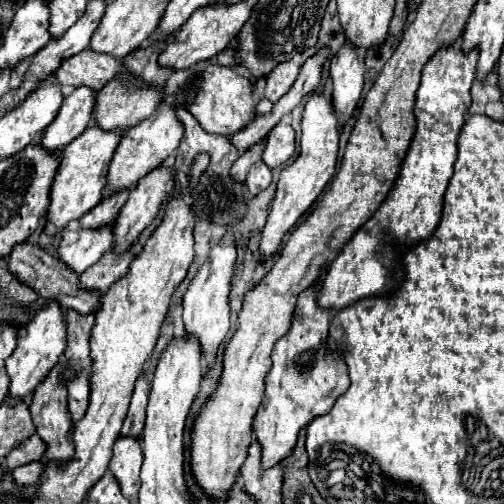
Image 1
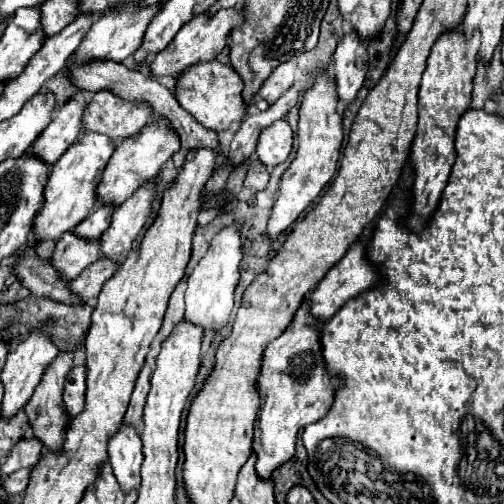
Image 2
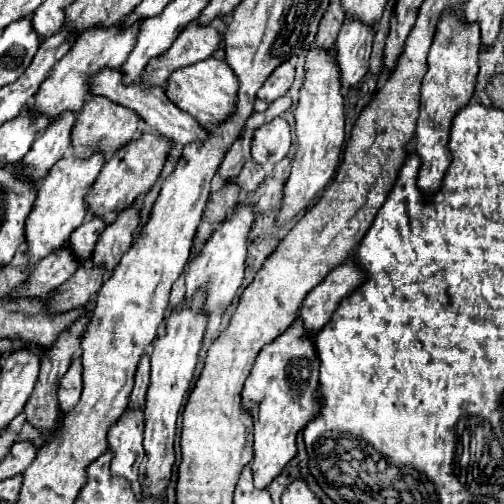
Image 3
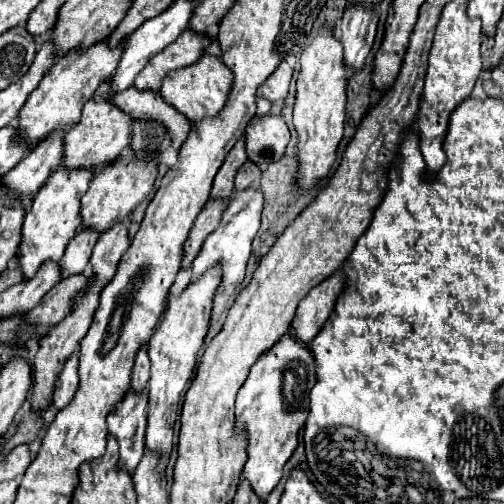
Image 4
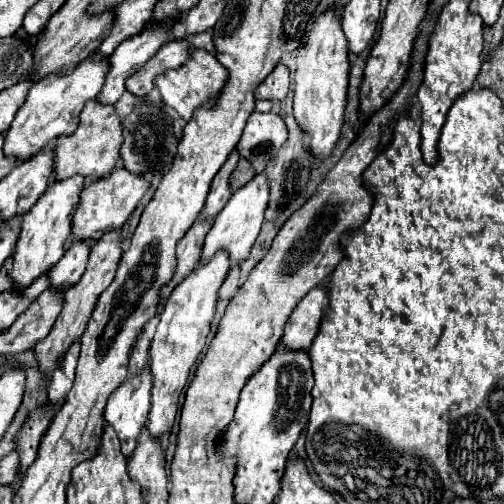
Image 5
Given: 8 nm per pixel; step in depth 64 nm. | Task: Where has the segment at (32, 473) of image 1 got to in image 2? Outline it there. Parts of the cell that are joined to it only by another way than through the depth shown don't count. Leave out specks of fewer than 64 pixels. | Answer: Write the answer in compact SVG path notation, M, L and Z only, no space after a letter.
M24 468L24 470L12 472L12 476L6 476L6 478L4 478L4 488L6 488L10 494L24 492L24 488L28 486L28 476L30 476L30 472L32 472L32 468Z

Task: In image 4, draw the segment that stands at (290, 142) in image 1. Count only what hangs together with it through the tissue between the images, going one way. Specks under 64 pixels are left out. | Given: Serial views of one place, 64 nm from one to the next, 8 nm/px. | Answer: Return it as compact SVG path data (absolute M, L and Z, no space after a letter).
M262 116L246 128L246 154L258 166L268 166L280 156L290 142L290 130L282 116Z

